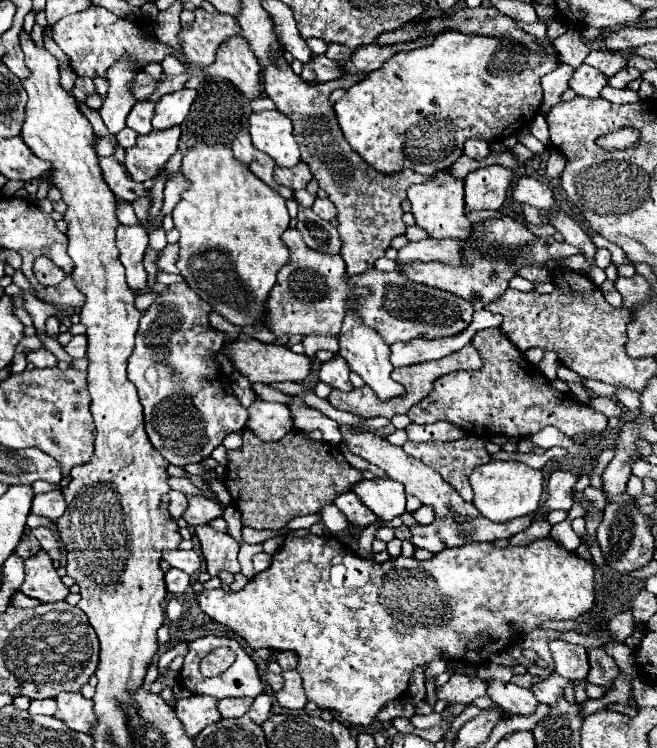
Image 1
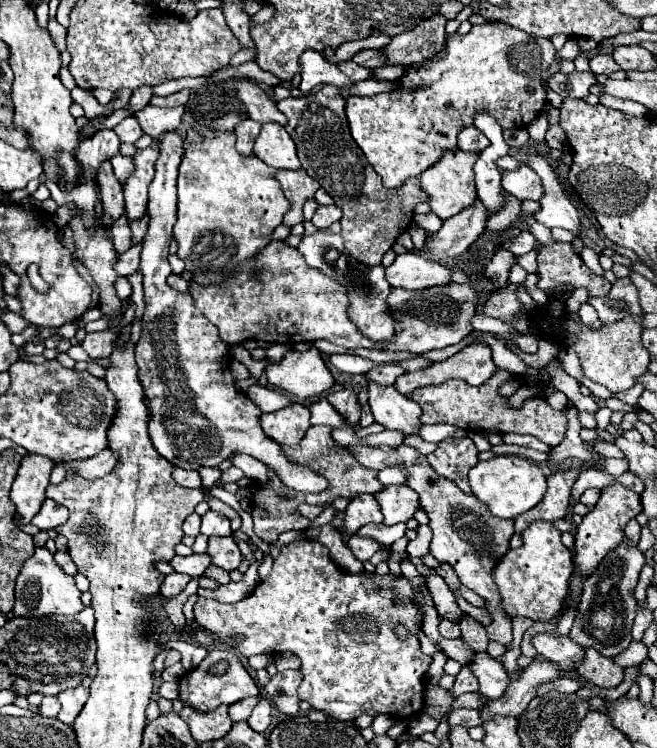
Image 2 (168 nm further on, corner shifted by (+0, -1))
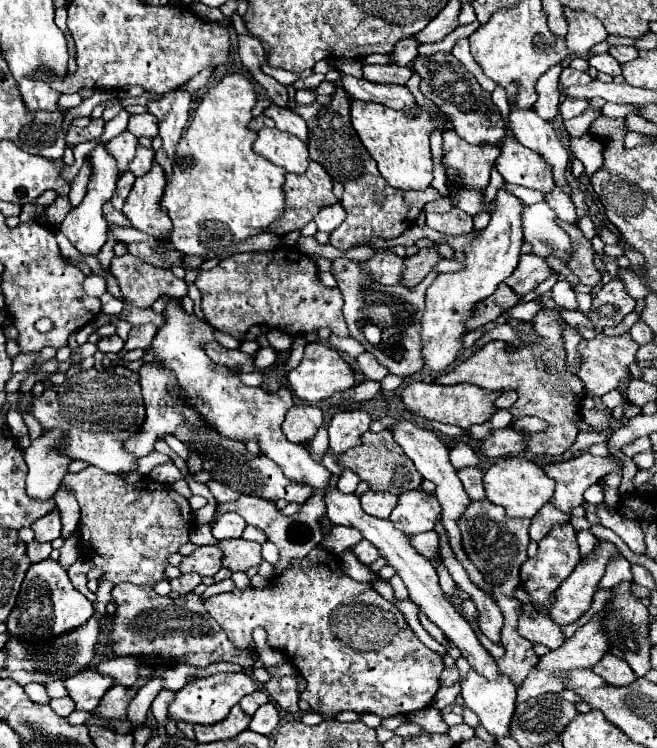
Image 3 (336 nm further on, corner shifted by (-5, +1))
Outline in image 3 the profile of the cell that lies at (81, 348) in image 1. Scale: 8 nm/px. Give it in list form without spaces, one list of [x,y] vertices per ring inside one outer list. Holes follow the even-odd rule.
[[[111,335],[111,337],[103,337],[99,343],[97,343],[99,351],[103,353],[119,353],[123,349],[123,341],[119,335]]]

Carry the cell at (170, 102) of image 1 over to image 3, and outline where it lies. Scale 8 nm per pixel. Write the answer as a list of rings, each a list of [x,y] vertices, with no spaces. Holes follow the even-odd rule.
[[[149,113],[143,115],[131,115],[127,129],[135,137],[157,137],[157,119]]]

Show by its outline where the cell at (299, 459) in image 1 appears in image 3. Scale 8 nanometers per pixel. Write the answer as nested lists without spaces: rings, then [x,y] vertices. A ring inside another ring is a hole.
[[[367,431],[361,439],[363,439],[363,443],[359,447],[345,451],[339,457],[339,463],[337,463],[337,457],[331,451],[327,451],[323,457],[323,467],[329,469],[331,473],[341,473],[343,467],[353,469],[363,481],[369,483],[369,489],[373,489],[373,491],[387,491],[387,493],[401,495],[405,491],[413,491],[413,489],[421,487],[421,483],[425,481],[423,475],[419,475],[419,471],[411,463],[411,459],[407,459],[407,455],[403,455],[403,449],[399,447],[399,443],[395,443],[391,431],[379,431],[379,433]]]

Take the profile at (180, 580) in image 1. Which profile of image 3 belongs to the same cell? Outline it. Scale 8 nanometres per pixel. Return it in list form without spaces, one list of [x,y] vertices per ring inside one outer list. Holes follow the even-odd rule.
[[[185,573],[185,575],[181,575],[181,577],[177,577],[177,579],[171,581],[171,589],[175,593],[181,593],[183,595],[183,593],[191,593],[199,583],[201,583],[201,577],[199,575]]]

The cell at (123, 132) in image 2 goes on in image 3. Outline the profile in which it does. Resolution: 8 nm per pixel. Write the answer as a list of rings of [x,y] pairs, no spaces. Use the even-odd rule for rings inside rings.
[[[123,131],[121,135],[117,135],[107,143],[107,151],[111,151],[111,155],[115,155],[117,161],[117,175],[129,171],[129,163],[135,157],[135,147],[137,147],[137,137],[131,135],[129,131]]]

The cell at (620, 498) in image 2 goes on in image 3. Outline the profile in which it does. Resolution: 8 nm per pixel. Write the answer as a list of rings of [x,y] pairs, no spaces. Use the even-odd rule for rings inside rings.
[[[601,541],[589,557],[581,559],[581,563],[575,567],[575,571],[573,571],[573,573],[559,585],[559,589],[555,591],[553,603],[549,605],[549,619],[551,619],[553,623],[557,623],[559,627],[571,625],[571,623],[579,621],[579,619],[587,613],[587,609],[591,607],[591,601],[593,601],[593,593],[595,593],[595,589],[597,589],[597,585],[599,585],[599,581],[601,581],[601,577],[603,577],[603,573],[605,573],[605,567],[607,567],[609,559],[611,559],[613,555],[617,555],[617,553],[619,553],[619,551],[617,551],[617,547],[615,547],[613,543]]]

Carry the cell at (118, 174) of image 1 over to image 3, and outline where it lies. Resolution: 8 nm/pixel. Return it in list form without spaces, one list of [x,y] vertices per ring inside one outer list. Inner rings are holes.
[[[137,145],[137,155],[135,155],[135,159],[131,161],[129,169],[131,169],[133,175],[141,177],[141,175],[145,175],[145,173],[151,169],[153,161],[155,161],[155,149],[151,149],[151,147],[143,147],[143,145]]]

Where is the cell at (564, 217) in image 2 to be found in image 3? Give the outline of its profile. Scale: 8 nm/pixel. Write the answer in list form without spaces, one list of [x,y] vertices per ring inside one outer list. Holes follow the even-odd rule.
[[[511,101],[509,129],[515,133],[515,139],[519,143],[541,153],[553,169],[555,183],[571,191],[569,183],[565,181],[565,169],[571,153],[557,137],[553,125],[549,121],[543,121],[533,109],[517,109],[517,105]]]

